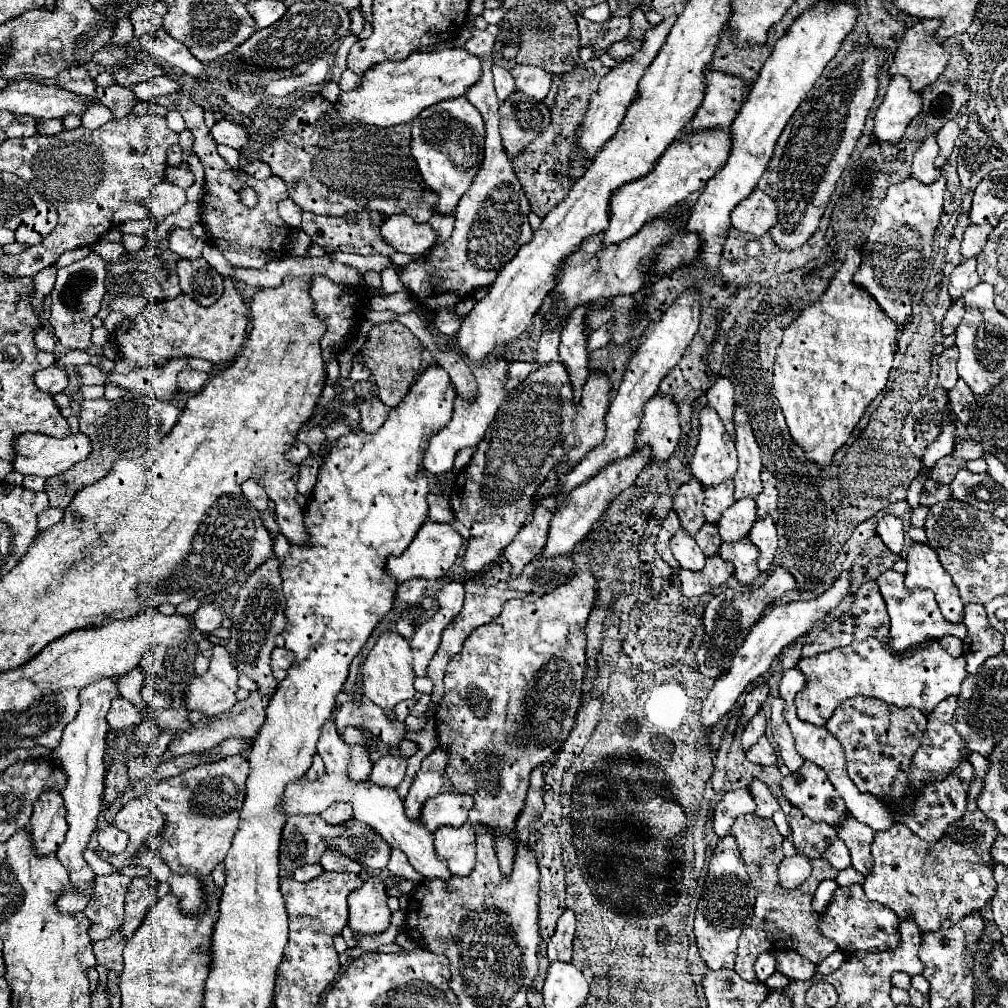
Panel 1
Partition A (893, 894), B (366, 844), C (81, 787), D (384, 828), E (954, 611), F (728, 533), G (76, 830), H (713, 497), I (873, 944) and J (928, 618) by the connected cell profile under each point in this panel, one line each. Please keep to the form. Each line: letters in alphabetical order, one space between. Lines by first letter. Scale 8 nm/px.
A
B
C G
D
E
F
H
I
J

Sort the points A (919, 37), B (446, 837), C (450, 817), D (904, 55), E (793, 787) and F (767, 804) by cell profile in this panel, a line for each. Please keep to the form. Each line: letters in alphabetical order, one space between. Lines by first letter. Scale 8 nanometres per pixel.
A D
B
C
E
F

